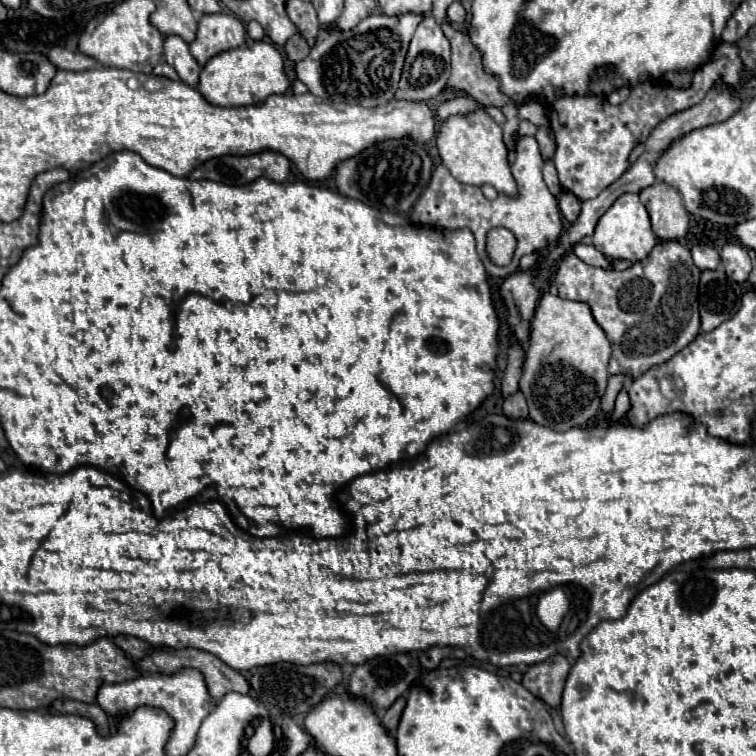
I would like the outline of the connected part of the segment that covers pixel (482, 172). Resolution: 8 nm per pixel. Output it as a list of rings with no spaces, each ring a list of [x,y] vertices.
[[[476,110],[474,114],[464,116],[450,116],[440,132],[438,132],[438,152],[442,158],[442,164],[452,172],[452,176],[462,184],[474,184],[494,186],[500,194],[516,196],[516,180],[512,178],[510,164],[508,164],[508,148],[502,140],[502,128],[484,112]]]

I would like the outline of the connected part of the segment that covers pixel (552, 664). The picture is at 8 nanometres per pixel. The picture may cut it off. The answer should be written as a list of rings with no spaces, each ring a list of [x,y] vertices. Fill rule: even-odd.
[[[556,654],[540,664],[530,666],[530,670],[522,678],[522,686],[534,692],[534,696],[544,700],[548,706],[556,708],[560,706],[568,672],[570,672],[570,662],[566,660],[566,656]]]

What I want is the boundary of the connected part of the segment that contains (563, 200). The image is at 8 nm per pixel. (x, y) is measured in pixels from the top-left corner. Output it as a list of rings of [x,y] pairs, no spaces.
[[[562,192],[560,198],[558,198],[558,204],[560,204],[560,210],[564,214],[564,218],[574,224],[574,220],[578,218],[578,212],[582,208],[582,202],[572,194],[572,192]]]

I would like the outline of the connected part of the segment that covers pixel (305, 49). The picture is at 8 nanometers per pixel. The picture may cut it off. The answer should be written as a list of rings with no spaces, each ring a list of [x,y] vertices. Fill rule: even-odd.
[[[292,36],[286,42],[284,50],[286,50],[286,54],[288,54],[288,58],[292,62],[300,62],[300,60],[304,60],[310,54],[310,46],[308,46],[308,42],[302,36]]]

